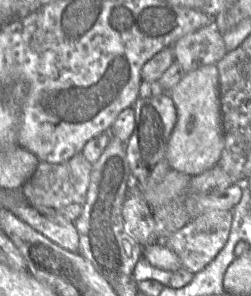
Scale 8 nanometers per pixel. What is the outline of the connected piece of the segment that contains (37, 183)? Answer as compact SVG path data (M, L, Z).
M81 152L63 163L39 162L34 174L22 185L19 191L31 205L53 208L75 222L86 203L91 169L92 164Z

